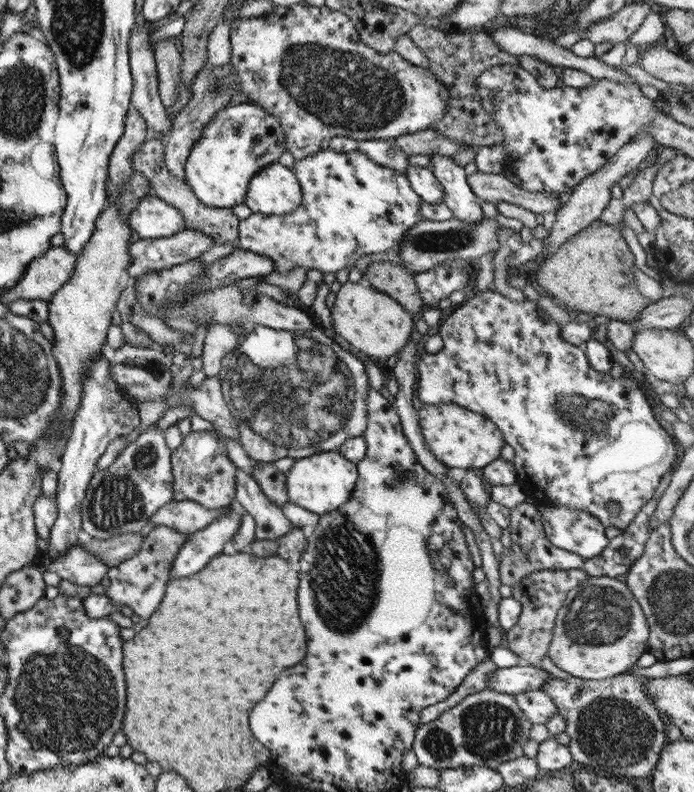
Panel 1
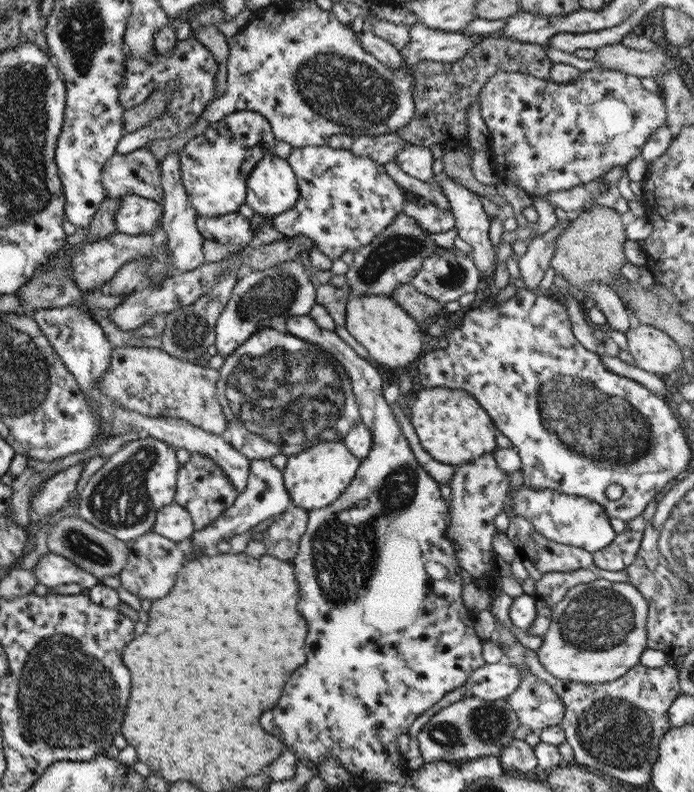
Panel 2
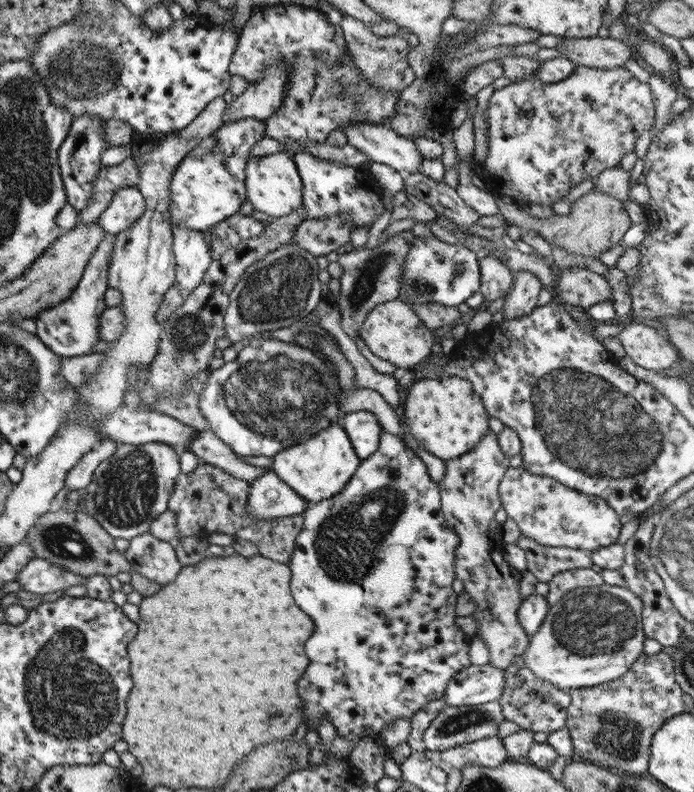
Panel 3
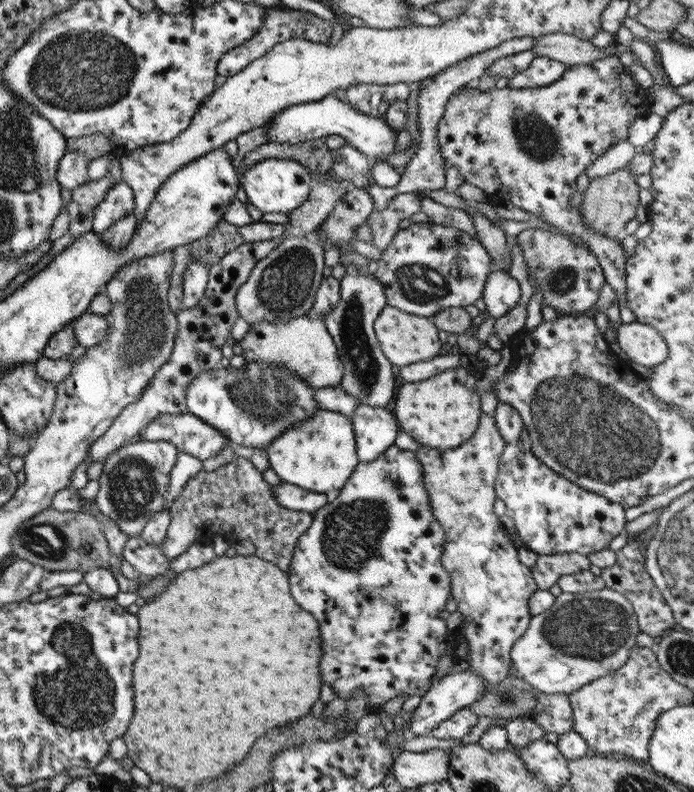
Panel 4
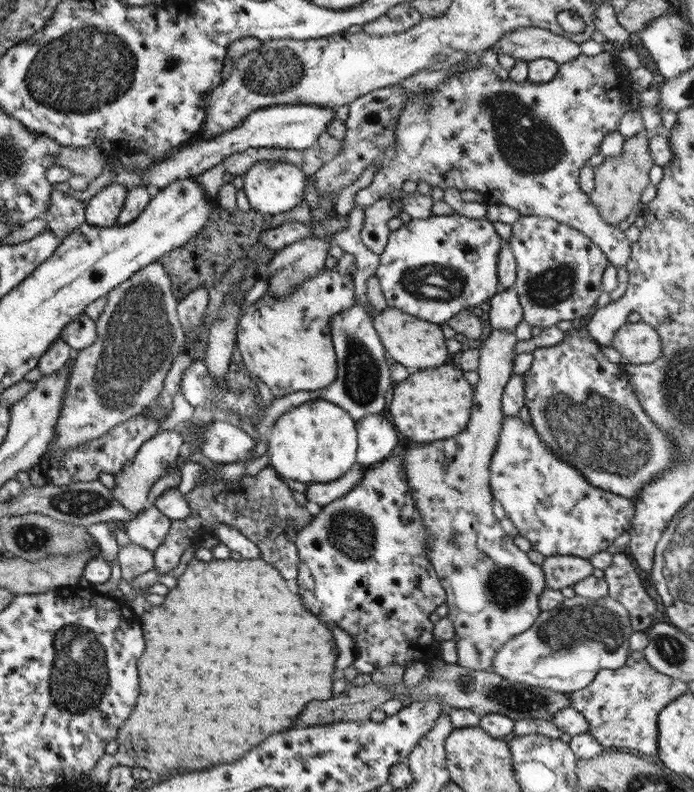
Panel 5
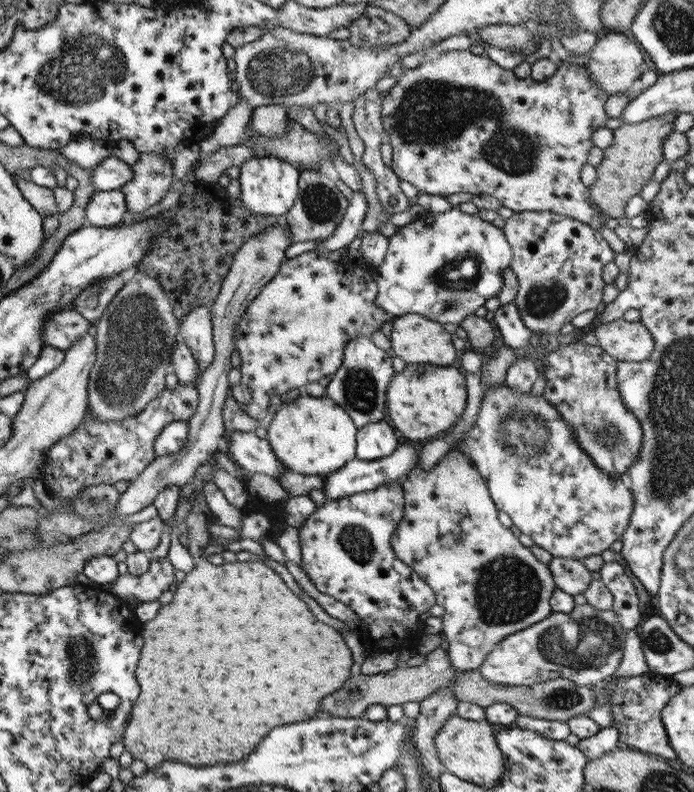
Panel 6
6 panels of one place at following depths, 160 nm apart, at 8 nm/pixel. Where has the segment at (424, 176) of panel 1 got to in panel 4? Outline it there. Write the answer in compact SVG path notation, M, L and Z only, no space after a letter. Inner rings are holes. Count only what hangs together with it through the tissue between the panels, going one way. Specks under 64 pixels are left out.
M326 94L321 100L294 104L283 110L278 110L261 127L265 129L266 142L287 142L287 144L301 144L314 138L324 138L336 135L345 138L345 143L367 158L375 156L376 159L385 159L393 154L396 138L386 125L385 121L367 116L351 108L344 100L336 99L332 94Z

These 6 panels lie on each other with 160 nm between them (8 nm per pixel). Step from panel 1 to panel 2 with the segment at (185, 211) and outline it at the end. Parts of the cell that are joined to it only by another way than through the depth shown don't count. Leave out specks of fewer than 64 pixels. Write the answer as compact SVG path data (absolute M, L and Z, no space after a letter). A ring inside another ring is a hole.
M145 147L137 148L128 154L114 154L103 164L101 185L105 189L105 199L121 198L131 194L151 201L159 201L162 194L159 163ZM227 213L217 218L195 216L195 228L202 238L205 262L217 262L254 242L248 220L238 213Z

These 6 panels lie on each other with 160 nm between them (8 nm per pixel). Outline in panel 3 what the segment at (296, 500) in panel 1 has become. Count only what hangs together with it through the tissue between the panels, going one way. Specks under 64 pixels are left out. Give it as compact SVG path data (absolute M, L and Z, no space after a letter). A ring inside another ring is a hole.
M337 423L330 424L325 430L314 434L301 444L285 447L270 458L273 463L269 470L308 504L331 498L341 492L360 463L347 434Z

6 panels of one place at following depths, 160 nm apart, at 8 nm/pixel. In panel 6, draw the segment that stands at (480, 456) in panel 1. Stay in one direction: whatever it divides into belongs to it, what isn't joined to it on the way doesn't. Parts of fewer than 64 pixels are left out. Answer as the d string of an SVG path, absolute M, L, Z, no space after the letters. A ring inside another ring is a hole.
M425 363L407 364L405 370L394 373L388 382L386 407L389 420L405 439L428 441L431 436L453 427L465 408L464 374L456 364L437 366Z

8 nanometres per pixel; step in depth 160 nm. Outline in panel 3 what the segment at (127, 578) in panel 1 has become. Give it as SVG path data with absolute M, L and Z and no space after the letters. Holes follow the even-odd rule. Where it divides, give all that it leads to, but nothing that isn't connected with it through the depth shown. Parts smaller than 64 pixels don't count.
M149 533L134 536L128 542L122 555L129 563L131 572L163 586L175 578L181 566L170 542L159 540Z

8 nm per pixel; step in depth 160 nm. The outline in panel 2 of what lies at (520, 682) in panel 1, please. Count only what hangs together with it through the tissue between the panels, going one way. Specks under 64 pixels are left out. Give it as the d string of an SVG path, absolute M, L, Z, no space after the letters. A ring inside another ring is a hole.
M486 663L475 669L463 682L467 688L467 697L479 700L500 700L509 697L519 685L519 670L512 666L497 663Z

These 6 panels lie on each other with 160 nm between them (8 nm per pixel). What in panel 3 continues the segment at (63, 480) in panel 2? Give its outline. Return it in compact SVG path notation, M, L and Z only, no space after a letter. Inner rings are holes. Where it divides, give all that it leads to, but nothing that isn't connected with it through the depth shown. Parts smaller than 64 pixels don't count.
M101 438L101 443L97 450L90 450L85 453L77 462L67 471L63 484L67 490L76 490L86 488L91 480L95 468L100 462L103 462L115 450L117 442L110 438Z

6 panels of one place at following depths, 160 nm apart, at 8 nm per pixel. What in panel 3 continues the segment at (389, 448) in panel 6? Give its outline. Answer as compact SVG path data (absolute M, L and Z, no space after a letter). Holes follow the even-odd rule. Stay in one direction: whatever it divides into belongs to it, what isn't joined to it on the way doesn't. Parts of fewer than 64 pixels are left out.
M368 411L349 412L343 416L340 425L347 434L354 453L360 458L367 458L378 445L380 424L375 415Z

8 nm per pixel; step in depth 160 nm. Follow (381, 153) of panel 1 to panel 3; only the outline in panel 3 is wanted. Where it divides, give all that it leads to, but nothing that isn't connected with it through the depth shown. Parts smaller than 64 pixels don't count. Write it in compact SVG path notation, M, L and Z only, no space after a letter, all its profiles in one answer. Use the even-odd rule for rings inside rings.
M401 171L400 174L403 179L402 188L407 195L412 195L415 199L427 204L436 215L441 215L462 227L477 224L481 216L461 200L456 189L442 181L429 180L421 174L405 171Z

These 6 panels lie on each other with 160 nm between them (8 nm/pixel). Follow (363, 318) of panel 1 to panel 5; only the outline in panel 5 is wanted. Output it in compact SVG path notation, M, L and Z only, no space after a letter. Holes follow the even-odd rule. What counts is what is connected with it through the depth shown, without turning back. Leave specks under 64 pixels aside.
M386 308L378 314L374 314L372 327L385 354L394 360L396 366L401 365L409 370L417 370L436 367L450 361L450 355L445 349L445 339L438 324L409 316L396 308Z

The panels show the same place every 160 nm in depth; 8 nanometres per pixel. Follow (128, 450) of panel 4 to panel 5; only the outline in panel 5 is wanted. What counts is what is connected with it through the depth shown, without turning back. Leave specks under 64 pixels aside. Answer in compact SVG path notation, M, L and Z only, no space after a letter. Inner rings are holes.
M173 429L156 432L149 440L140 444L132 461L127 461L118 473L112 474L115 486L110 489L111 494L119 504L123 505L123 508L130 512L130 516L134 517L147 506L145 502L147 502L149 488L159 476L165 475L175 463L177 451L183 442L181 434Z

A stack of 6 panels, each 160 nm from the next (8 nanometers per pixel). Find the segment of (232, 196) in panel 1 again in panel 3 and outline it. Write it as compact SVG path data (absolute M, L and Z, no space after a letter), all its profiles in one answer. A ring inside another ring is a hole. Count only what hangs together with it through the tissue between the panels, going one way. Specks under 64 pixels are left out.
M243 117L221 125L183 156L169 182L171 205L167 207L167 218L171 227L183 225L203 233L238 213L245 200L244 167L249 160L247 155L253 145L262 139L263 130L264 121Z

